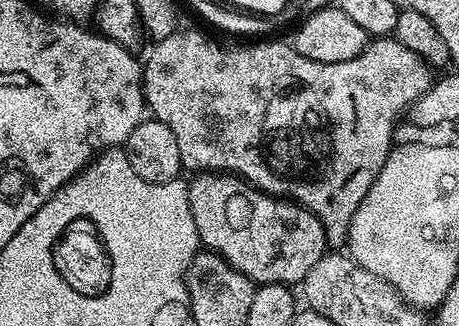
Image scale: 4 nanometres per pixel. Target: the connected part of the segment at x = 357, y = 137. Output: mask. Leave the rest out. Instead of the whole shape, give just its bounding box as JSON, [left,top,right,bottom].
[142,29,434,247]

